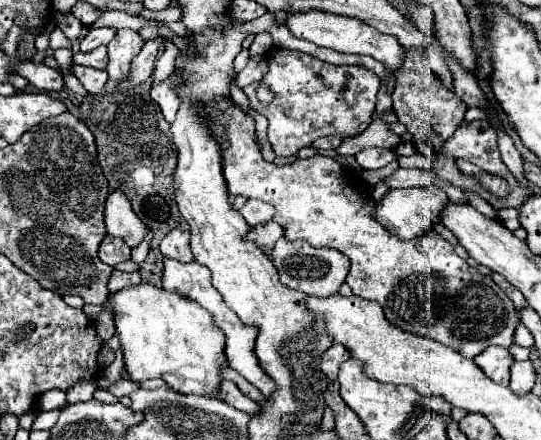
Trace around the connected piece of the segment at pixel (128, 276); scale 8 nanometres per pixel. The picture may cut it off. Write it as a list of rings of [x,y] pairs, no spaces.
[[[114,271],[112,277],[110,277],[110,283],[108,283],[108,289],[110,293],[116,293],[124,287],[130,287],[130,285],[138,285],[140,283],[140,273],[134,271],[134,273],[120,273],[120,271]]]

